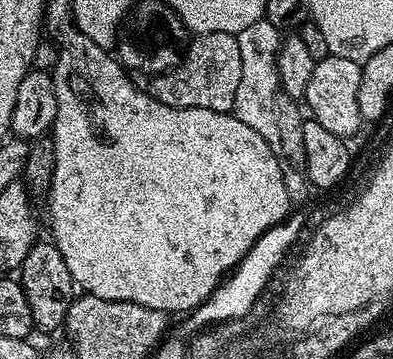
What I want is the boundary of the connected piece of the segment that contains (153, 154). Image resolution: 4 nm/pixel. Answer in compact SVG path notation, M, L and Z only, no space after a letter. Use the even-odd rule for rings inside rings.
M77 30L70 31L63 36L63 45L59 48L59 57L56 58L55 70L53 69L57 114L53 127L55 169L49 193L50 239L57 246L57 250L61 250L61 258L65 258L69 274L73 274L76 285L84 293L95 295L97 298L137 303L141 307L149 307L166 314L173 312L190 314L209 299L215 288L263 234L289 216L293 206L291 196L287 193L287 180L283 177L284 165L276 149L271 148L269 142L265 142L265 138L257 134L257 130L245 126L245 122L241 122L231 112L165 106L165 102L156 100L150 91L143 89L142 92L108 49L97 46L97 42L93 42Z

